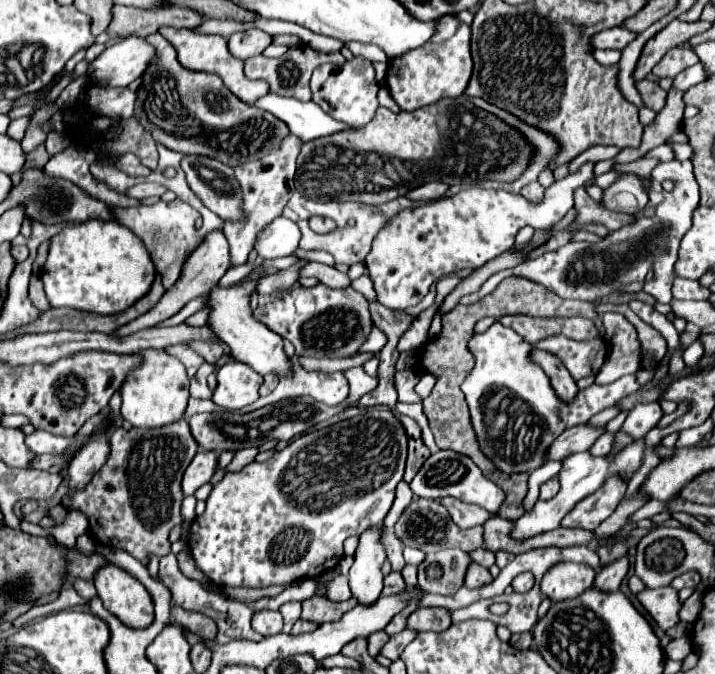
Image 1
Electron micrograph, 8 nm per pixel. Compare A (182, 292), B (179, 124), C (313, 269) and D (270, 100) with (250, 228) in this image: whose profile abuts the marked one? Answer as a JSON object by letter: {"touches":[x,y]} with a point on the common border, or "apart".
{"A":{"touches":[228,247]},"B":{"touches":[265,155]},"C":"apart","D":{"touches":[297,136]}}

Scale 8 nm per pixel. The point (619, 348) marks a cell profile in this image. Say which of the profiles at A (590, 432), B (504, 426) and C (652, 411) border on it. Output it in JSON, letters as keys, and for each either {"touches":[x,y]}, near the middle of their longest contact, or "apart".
{"A":"apart","B":{"touches":[614,380]},"C":"apart"}

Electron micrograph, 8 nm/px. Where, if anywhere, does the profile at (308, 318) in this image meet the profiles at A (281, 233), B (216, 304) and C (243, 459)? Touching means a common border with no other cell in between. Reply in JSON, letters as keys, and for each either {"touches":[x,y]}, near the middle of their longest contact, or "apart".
{"A":"apart","B":{"touches":[266,326]},"C":"apart"}

